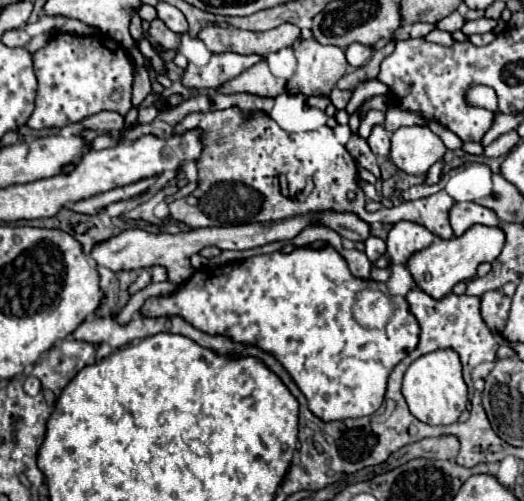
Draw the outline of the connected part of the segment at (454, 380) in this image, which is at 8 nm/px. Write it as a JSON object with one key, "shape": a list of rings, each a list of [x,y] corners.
{"shape":[[[439,350],[415,360],[405,376],[401,388],[409,412],[431,426],[447,426],[459,420],[461,412],[467,408],[467,386],[461,376],[461,362],[457,352],[453,350]]]}

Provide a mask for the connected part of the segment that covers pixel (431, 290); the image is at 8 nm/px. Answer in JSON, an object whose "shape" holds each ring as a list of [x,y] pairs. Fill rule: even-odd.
{"shape":[[[471,226],[463,236],[455,236],[449,240],[435,238],[431,246],[415,252],[407,260],[407,268],[415,280],[415,284],[433,298],[443,298],[451,292],[451,288],[461,280],[471,280],[477,274],[477,266],[483,262],[493,262],[505,244],[505,232],[499,226]]]}

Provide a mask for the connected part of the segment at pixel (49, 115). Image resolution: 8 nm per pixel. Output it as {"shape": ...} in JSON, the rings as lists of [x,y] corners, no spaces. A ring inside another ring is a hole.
{"shape":[[[55,34],[41,50],[33,54],[33,70],[39,82],[37,88],[37,100],[35,100],[35,110],[27,122],[29,128],[33,130],[43,130],[43,128],[65,128],[67,124],[79,122],[85,116],[97,114],[101,110],[113,110],[125,116],[133,104],[131,104],[131,84],[133,84],[133,64],[129,60],[127,50],[111,40],[105,34],[89,34],[89,36],[79,36],[79,34]],[[117,90],[121,94],[119,100],[113,100],[111,94]]]}

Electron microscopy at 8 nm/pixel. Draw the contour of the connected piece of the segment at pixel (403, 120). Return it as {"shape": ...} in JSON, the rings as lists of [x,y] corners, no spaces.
{"shape":[[[389,106],[387,114],[385,114],[383,126],[385,126],[389,132],[395,132],[395,130],[401,128],[401,126],[415,126],[415,124],[419,124],[419,122],[421,122],[421,118],[415,116],[413,112],[399,112],[399,108]]]}

